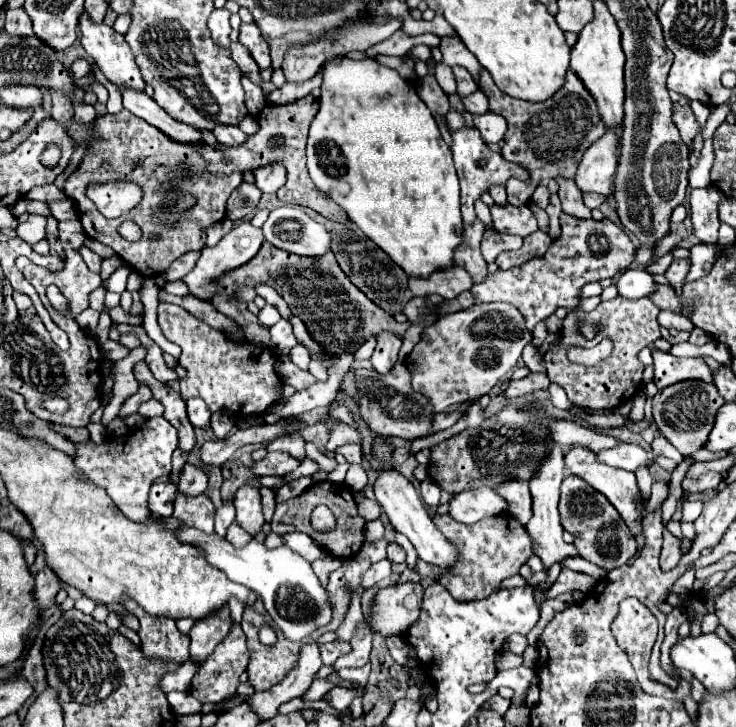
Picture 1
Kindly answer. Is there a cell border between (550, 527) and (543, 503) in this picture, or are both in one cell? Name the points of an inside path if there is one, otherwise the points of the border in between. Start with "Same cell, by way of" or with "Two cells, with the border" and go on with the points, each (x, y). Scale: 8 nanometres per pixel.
Same cell, by way of (545, 516)

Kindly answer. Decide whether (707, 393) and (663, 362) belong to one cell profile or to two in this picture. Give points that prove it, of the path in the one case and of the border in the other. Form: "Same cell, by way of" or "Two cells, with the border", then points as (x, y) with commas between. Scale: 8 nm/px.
Two cells, with the border (659, 390), (665, 389), (670, 385), (675, 385), (676, 383), (681, 383), (682, 381), (689, 380), (700, 380), (705, 381), (706, 383), (714, 383)

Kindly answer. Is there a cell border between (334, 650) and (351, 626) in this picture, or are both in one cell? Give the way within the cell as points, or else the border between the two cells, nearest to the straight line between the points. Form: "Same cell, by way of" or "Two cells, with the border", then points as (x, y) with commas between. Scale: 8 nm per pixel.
Two cells, with the border (333, 665), (342, 655), (345, 655), (345, 652), (349, 652), (350, 650), (349, 642), (336, 641)

